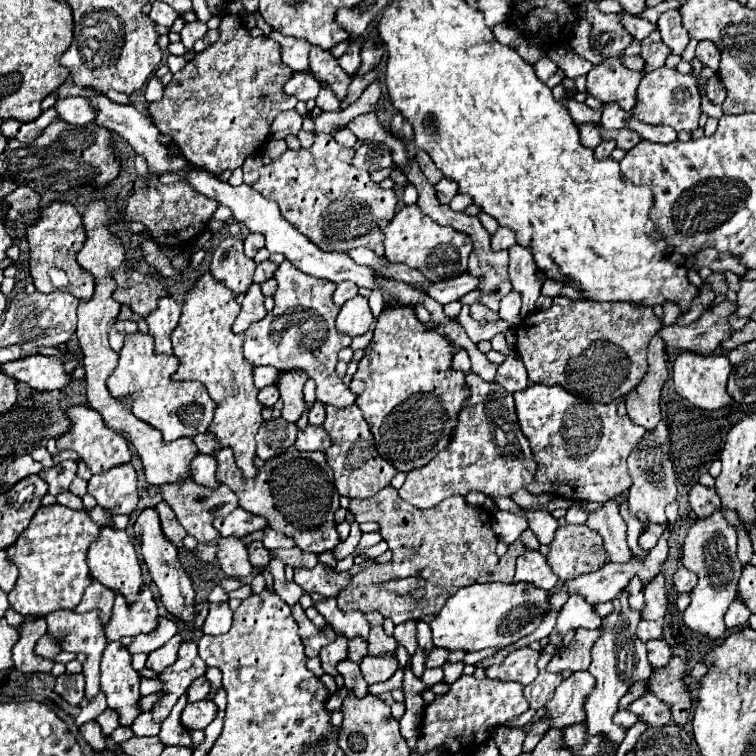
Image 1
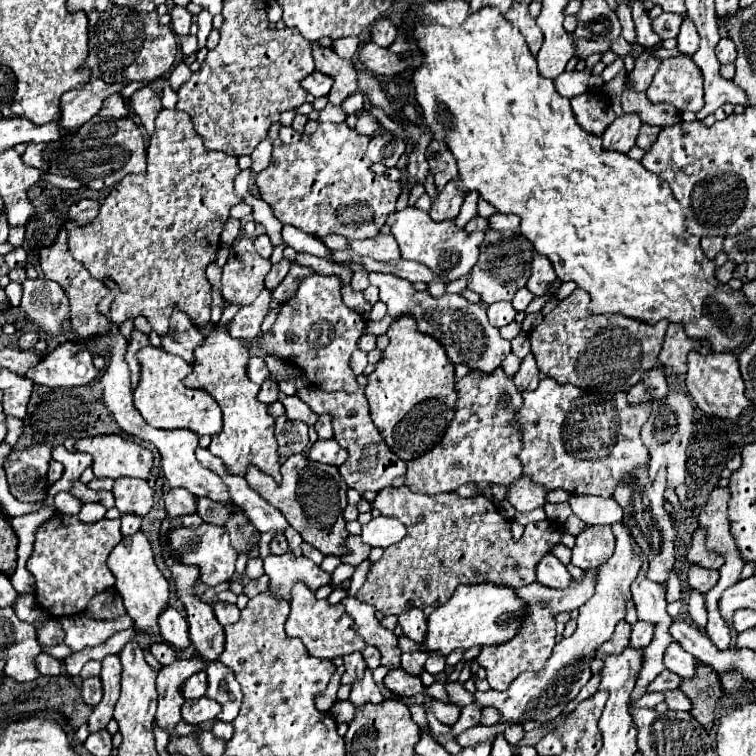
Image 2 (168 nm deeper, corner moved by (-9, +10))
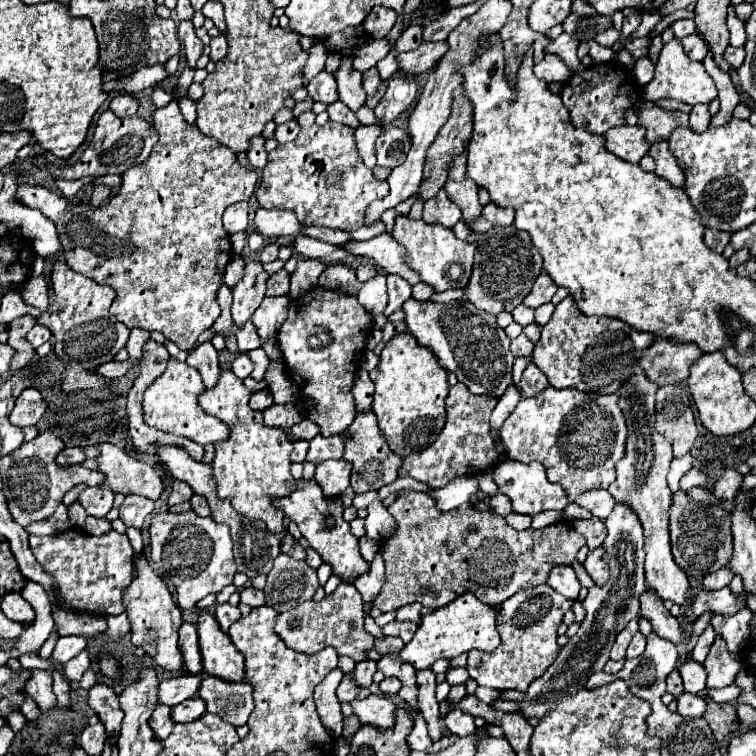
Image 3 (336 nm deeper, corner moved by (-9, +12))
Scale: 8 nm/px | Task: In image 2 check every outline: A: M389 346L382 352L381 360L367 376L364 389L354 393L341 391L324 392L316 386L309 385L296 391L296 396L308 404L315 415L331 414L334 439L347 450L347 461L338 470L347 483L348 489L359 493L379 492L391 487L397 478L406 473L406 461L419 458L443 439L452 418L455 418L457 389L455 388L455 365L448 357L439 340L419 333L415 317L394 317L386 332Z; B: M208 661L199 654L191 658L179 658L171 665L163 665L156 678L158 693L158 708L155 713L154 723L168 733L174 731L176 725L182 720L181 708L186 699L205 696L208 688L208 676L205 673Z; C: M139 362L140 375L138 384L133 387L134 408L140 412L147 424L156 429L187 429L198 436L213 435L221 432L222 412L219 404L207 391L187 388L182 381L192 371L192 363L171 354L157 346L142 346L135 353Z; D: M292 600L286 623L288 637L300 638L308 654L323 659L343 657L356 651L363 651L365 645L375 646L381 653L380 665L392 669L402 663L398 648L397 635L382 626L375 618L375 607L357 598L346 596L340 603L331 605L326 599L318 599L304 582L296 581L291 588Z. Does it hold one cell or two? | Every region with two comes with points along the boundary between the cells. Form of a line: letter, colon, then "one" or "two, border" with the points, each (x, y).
A: two, border (364, 389), (364, 395), (374, 426), (386, 445), (405, 461)
B: two, border (204, 670), (200, 669), (193, 673), (182, 684), (182, 694), (186, 698)
C: one
D: two, border (340, 602), (345, 612), (353, 620), (354, 631), (366, 644)

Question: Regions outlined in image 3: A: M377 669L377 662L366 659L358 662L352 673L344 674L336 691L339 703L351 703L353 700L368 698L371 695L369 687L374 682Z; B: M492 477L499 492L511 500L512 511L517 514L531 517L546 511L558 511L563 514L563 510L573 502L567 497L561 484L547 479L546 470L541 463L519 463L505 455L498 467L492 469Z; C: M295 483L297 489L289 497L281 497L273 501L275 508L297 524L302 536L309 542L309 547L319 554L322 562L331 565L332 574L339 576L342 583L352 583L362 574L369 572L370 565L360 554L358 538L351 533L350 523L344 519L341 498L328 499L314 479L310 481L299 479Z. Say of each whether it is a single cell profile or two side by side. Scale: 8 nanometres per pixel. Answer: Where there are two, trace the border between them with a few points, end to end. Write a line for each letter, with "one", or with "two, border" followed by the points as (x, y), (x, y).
A: two, border (352, 673), (352, 679), (356, 684), (360, 687), (368, 688)
B: one
C: one

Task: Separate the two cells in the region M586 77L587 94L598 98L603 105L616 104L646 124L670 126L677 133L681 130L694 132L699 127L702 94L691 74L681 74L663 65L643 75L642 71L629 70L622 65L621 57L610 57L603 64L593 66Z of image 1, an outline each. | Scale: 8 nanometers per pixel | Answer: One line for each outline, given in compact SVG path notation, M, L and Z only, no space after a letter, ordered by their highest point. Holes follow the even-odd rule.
M621 57L606 58L605 62L592 67L587 77L587 94L598 98L603 105L616 104L631 113L637 104L637 88L643 78L642 71L629 70L622 65Z
M663 65L663 68L643 75L637 88L637 104L631 114L646 124L670 126L677 133L681 130L694 132L699 127L698 120L703 112L701 97L694 76Z

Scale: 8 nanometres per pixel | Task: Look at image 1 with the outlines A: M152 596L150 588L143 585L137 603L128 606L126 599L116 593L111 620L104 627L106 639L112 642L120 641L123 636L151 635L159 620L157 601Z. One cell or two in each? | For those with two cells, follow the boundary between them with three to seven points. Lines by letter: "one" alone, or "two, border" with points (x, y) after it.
A: one

